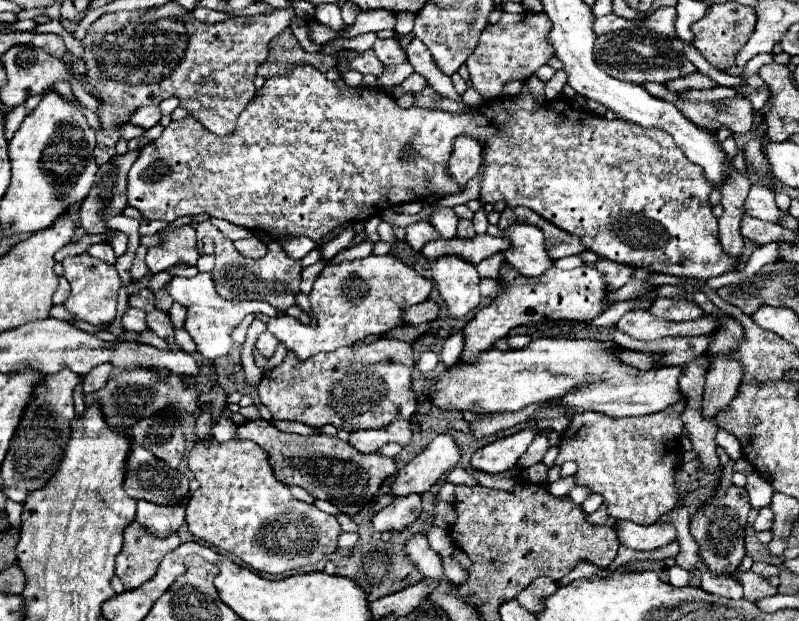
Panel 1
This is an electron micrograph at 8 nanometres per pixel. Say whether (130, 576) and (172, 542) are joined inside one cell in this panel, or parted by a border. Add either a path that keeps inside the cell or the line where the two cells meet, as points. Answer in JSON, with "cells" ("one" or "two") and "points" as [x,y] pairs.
{"cells":"one","points":[[144,551]]}

